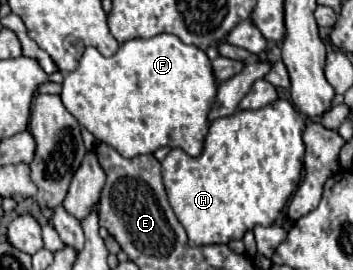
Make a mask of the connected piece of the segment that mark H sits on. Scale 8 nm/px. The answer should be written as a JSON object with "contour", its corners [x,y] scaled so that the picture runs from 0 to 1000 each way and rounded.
{"contour":[[[785,367],[745,404],[694,404],[649,433],[609,441],[581,507],[569,581],[535,581],[518,552],[484,552],[462,596],[462,685],[501,811],[530,856],[535,907],[649,900],[654,885],[688,885],[694,856],[717,848],[722,833],[779,826],[858,648],[858,485],[858,426],[830,396],[830,381]]]}

